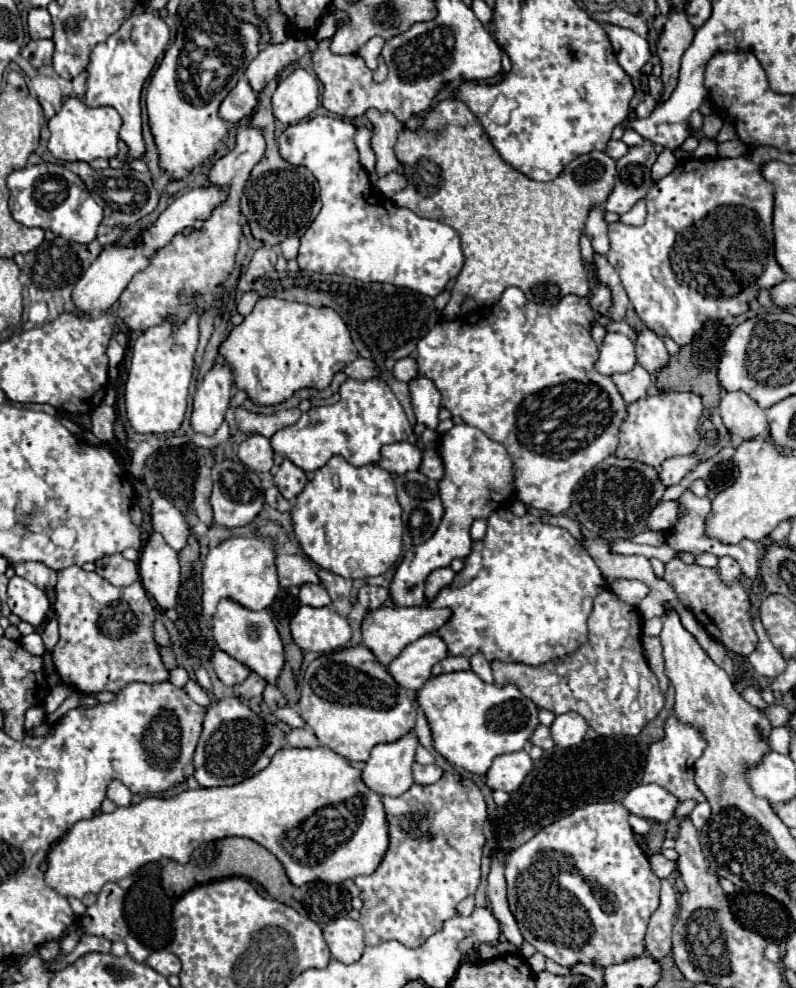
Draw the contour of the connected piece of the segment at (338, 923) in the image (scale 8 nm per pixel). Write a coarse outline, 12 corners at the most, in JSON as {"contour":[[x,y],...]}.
{"contour":[[339,917],[323,929],[331,957],[355,963],[365,949],[363,927]]}

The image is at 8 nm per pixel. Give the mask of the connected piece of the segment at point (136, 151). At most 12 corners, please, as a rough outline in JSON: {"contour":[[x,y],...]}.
{"contour":[[145,11],[97,43],[87,107],[121,115],[125,161],[145,151],[141,89],[169,43]]}

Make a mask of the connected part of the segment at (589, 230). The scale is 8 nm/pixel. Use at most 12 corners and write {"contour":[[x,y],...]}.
{"contour":[[597,207],[587,217],[585,235],[593,251],[607,257],[609,237],[603,211]]}

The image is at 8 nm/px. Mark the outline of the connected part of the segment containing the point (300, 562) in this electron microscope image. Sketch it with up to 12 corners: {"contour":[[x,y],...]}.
{"contour":[[277,555],[281,587],[321,581],[305,555]]}

